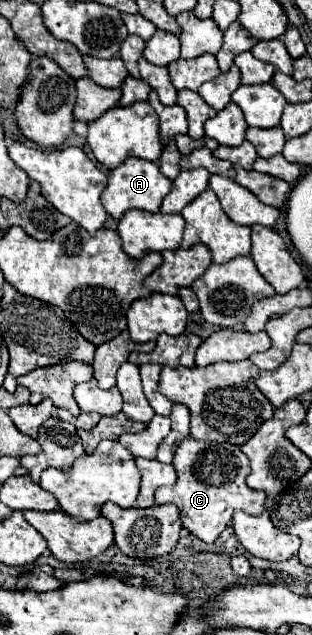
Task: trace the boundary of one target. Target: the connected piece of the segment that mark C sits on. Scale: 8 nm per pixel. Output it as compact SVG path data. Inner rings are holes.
M186 437L176 449L174 469L178 473L176 485L158 489L156 503L174 503L180 511L182 525L204 543L214 543L218 539L232 521L236 509L242 509L248 515L260 515L264 511L266 493L246 485L246 477L250 475L248 457L232 443L204 443Z

